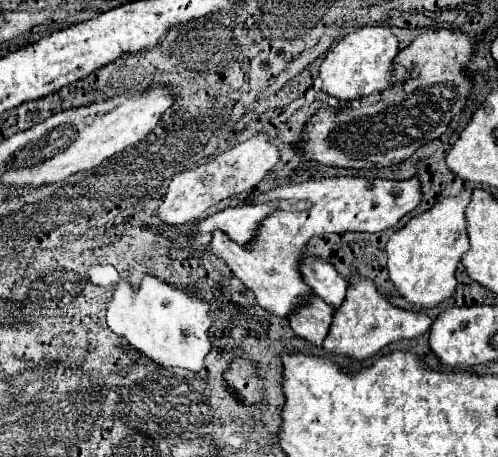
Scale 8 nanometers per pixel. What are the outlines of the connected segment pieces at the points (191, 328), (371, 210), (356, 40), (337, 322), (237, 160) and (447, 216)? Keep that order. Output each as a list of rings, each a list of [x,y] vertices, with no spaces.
[[[145,275],[139,287],[117,279],[113,299],[107,305],[107,325],[113,333],[127,339],[127,343],[161,367],[181,367],[201,371],[205,355],[211,351],[209,303],[201,297],[185,295],[185,289],[173,287],[153,275]]]
[[[331,177],[319,181],[305,181],[299,185],[287,185],[273,189],[265,195],[253,197],[253,201],[275,201],[289,199],[285,195],[299,195],[313,203],[307,211],[275,211],[257,229],[257,239],[249,247],[239,247],[227,239],[221,231],[213,233],[213,253],[223,259],[231,271],[249,287],[259,305],[267,311],[287,317],[297,309],[303,299],[301,295],[311,293],[309,285],[303,283],[299,273],[299,259],[303,255],[305,243],[315,235],[325,233],[345,233],[345,231],[385,231],[399,223],[399,219],[411,213],[421,203],[421,181],[415,177],[403,181],[391,179],[365,179],[365,177]]]
[[[361,27],[347,37],[343,37],[323,59],[319,67],[321,77],[321,91],[327,95],[337,97],[339,101],[357,99],[357,95],[371,95],[381,93],[383,89],[391,87],[395,81],[405,77],[405,69],[395,65],[393,59],[399,53],[399,41],[391,33],[389,27]]]
[[[351,275],[349,277],[349,291],[345,295],[345,303],[337,311],[333,311],[333,323],[329,329],[329,335],[323,341],[325,351],[329,353],[339,353],[345,357],[353,357],[357,361],[363,361],[385,345],[399,341],[399,339],[413,339],[429,331],[431,327],[431,317],[425,313],[415,313],[415,311],[405,311],[387,301],[385,295],[381,295],[371,279],[363,279],[361,275]]]
[[[259,133],[249,141],[239,143],[233,149],[217,155],[209,163],[199,165],[191,171],[183,171],[183,175],[175,175],[169,183],[165,201],[159,207],[159,217],[169,225],[193,223],[201,219],[201,215],[209,213],[213,205],[237,197],[241,193],[249,193],[277,161],[279,161],[279,141],[269,139],[265,133]]]
[[[471,189],[461,191],[461,195],[453,195],[449,199],[443,199],[441,203],[435,203],[429,211],[415,215],[403,229],[395,231],[387,243],[387,269],[389,269],[389,277],[395,283],[395,289],[409,301],[415,305],[423,305],[423,307],[435,307],[439,303],[443,303],[445,299],[449,299],[455,293],[455,269],[457,263],[461,261],[461,255],[467,251],[469,247],[469,239],[467,239],[467,229],[465,229],[465,209],[469,205],[471,199]]]

